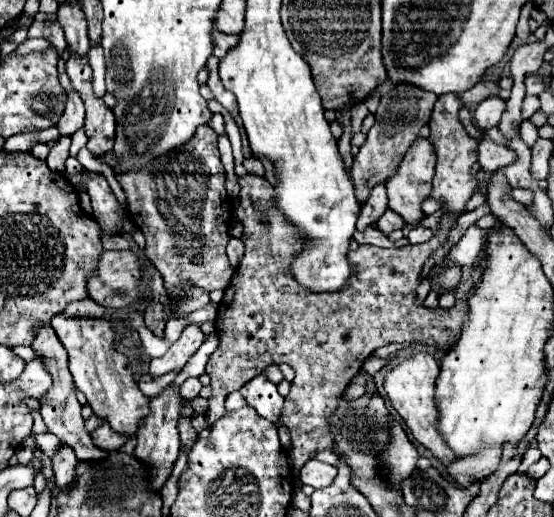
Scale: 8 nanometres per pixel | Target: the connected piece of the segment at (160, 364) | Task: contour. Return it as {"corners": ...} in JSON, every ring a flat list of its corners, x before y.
{"corners":[[188,324,182,330,180,338,170,346,170,350,162,358,150,360,148,372,152,376,160,376,160,374,166,374,170,370,180,370,188,362,188,358,200,348,202,340,204,340,204,332,200,330,200,326]]}

